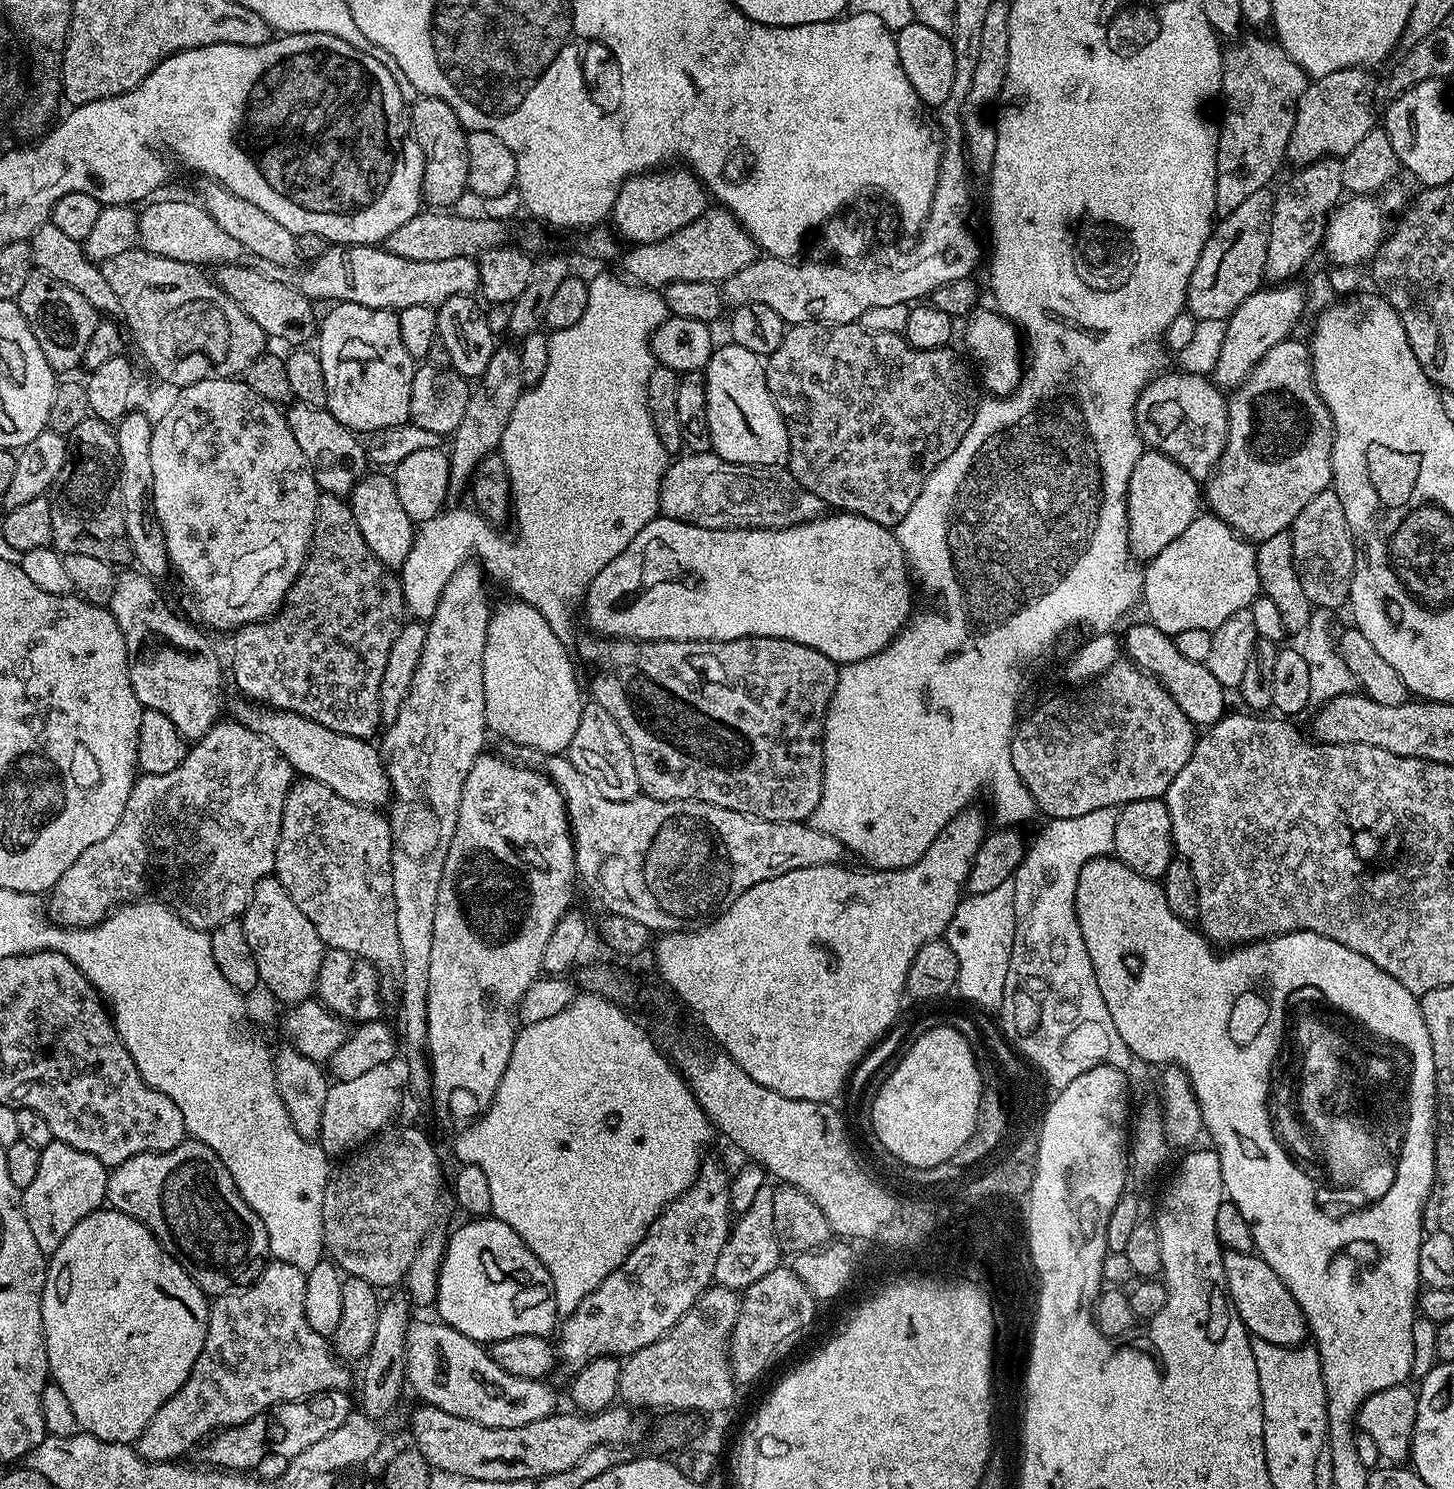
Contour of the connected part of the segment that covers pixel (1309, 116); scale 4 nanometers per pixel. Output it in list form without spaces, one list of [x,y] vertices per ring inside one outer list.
[[[1363,67],[1343,68],[1309,83],[1296,104],[1294,130],[1287,146],[1286,158],[1290,164],[1304,167],[1326,155],[1342,158],[1376,126],[1374,84],[1367,72]]]

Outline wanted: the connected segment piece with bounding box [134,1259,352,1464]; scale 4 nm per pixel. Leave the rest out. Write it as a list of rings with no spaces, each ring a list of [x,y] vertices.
[[[273,1259],[252,1283],[215,1297],[208,1310],[208,1329],[206,1330],[206,1342],[202,1346],[202,1354],[198,1354],[198,1362],[194,1362],[194,1370],[190,1370],[190,1378],[186,1378],[183,1386],[160,1407],[158,1414],[154,1414],[154,1418],[150,1418],[144,1433],[135,1440],[134,1447],[137,1454],[152,1464],[176,1462],[184,1458],[192,1447],[195,1449],[197,1446],[203,1445],[213,1434],[226,1428],[245,1424],[247,1420],[254,1418],[259,1412],[266,1411],[267,1408],[273,1408],[275,1404],[282,1404],[285,1400],[305,1400],[308,1396],[317,1396],[319,1392],[339,1392],[347,1389],[349,1387],[347,1384],[352,1380],[351,1374],[348,1373],[349,1365],[336,1355],[329,1337],[318,1334],[310,1326],[310,1322],[306,1322],[305,1300],[306,1273],[298,1270],[298,1266],[290,1266],[278,1259]]]

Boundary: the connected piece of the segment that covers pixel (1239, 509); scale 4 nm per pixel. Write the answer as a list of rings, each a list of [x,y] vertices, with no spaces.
[[[1289,338],[1278,342],[1271,350],[1261,358],[1254,366],[1254,370],[1248,379],[1243,380],[1240,385],[1231,393],[1228,400],[1228,441],[1224,447],[1224,453],[1215,472],[1206,481],[1206,504],[1210,507],[1211,515],[1217,516],[1222,522],[1226,522],[1238,535],[1249,542],[1259,542],[1266,538],[1274,538],[1274,534],[1287,532],[1291,529],[1294,518],[1302,514],[1302,506],[1310,502],[1318,494],[1329,491],[1332,483],[1332,439],[1336,433],[1332,427],[1332,415],[1326,406],[1326,402],[1318,394],[1316,379],[1312,377],[1312,354],[1307,343],[1304,344],[1297,338]]]

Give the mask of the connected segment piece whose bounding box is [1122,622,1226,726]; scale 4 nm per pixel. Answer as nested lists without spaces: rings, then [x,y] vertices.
[[[1151,622],[1143,623],[1130,625],[1128,633],[1122,636],[1122,648],[1127,659],[1149,676],[1153,676],[1168,691],[1170,698],[1178,702],[1182,714],[1186,714],[1186,718],[1190,718],[1193,725],[1211,726],[1218,723],[1226,715],[1226,690],[1218,682],[1218,678],[1210,674],[1207,663],[1200,661],[1199,664],[1198,661],[1191,660],[1167,632],[1158,630],[1158,626]]]

